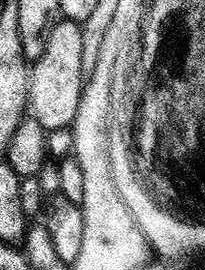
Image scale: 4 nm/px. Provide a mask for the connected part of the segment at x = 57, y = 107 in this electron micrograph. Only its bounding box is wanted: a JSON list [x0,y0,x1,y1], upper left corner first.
[26,19,86,131]

